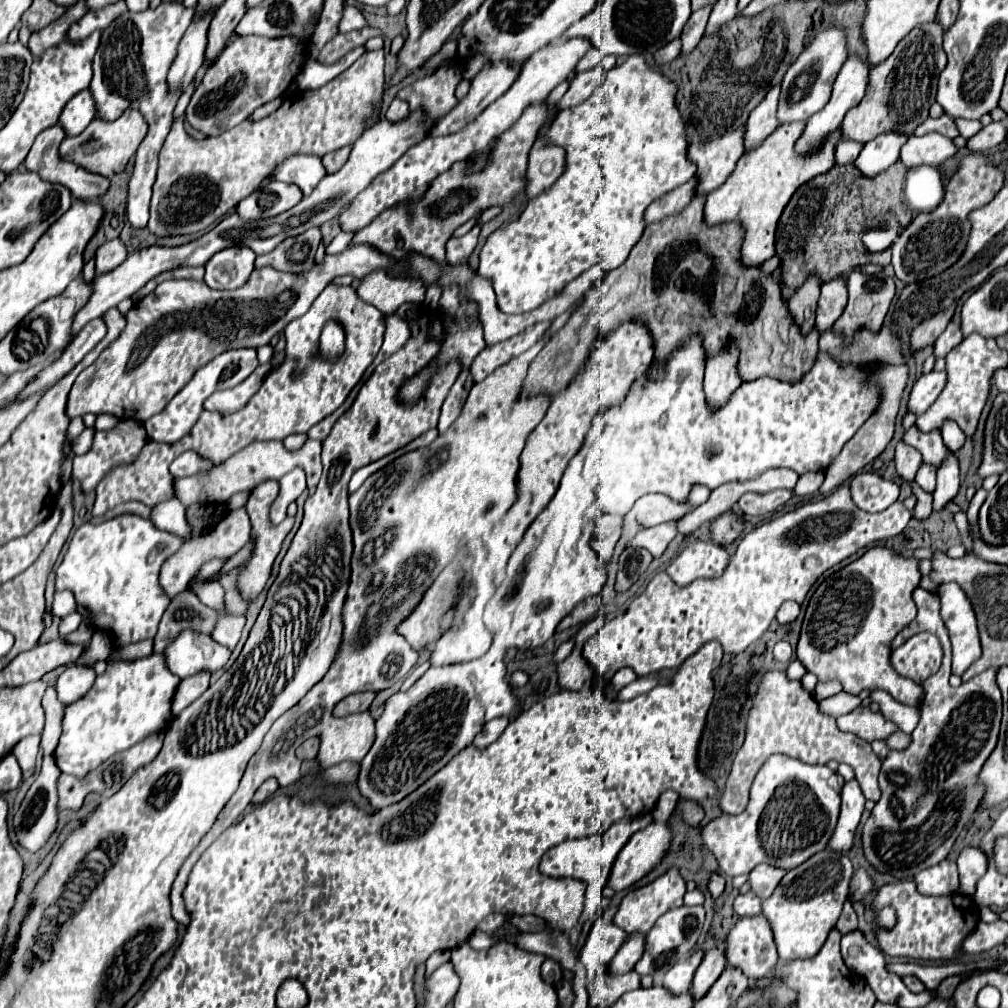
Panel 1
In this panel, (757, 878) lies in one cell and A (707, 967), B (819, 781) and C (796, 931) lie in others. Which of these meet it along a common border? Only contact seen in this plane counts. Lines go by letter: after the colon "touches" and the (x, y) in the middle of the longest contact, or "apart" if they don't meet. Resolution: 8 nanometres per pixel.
A: apart
B: touches (768, 864)
C: touches (777, 886)

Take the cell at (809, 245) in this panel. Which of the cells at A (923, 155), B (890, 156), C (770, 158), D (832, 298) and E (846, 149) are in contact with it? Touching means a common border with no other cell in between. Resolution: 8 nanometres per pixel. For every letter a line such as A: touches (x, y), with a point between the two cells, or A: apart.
A: touches (903, 163)
B: touches (877, 173)
C: touches (789, 201)
D: touches (834, 278)
E: touches (844, 164)

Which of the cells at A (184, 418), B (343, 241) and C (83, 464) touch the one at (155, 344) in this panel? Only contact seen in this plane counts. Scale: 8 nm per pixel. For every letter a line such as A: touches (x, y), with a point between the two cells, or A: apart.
A: touches (195, 373)
B: touches (338, 252)
C: touches (131, 419)

